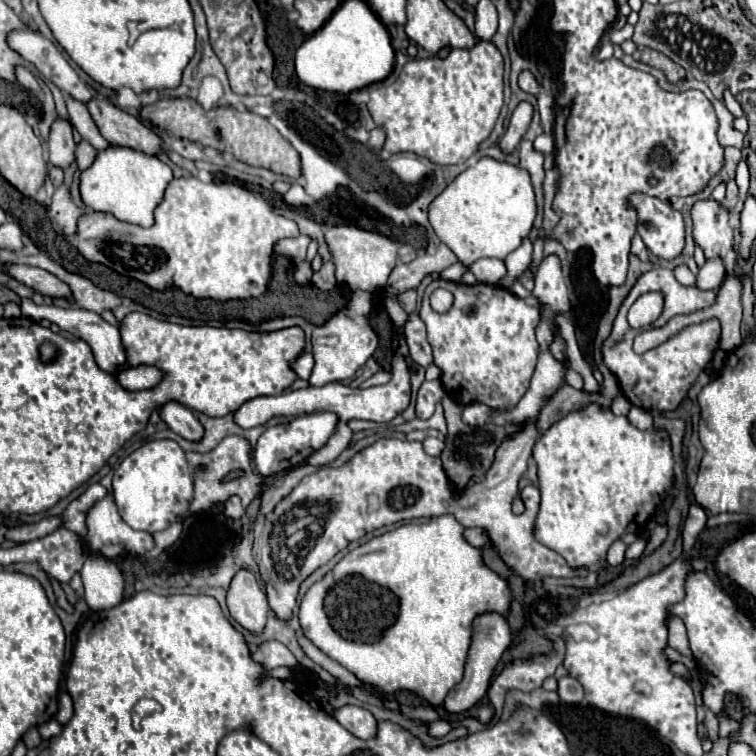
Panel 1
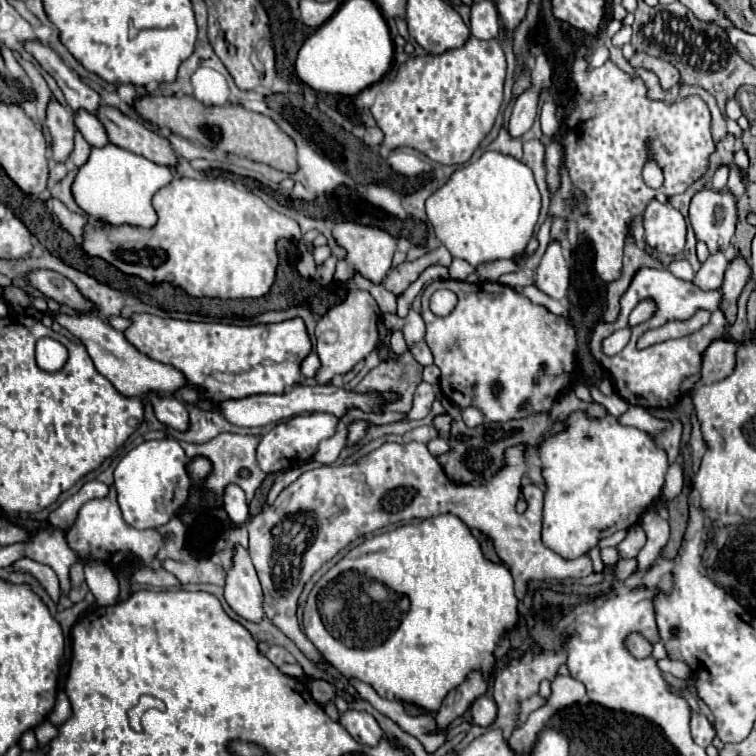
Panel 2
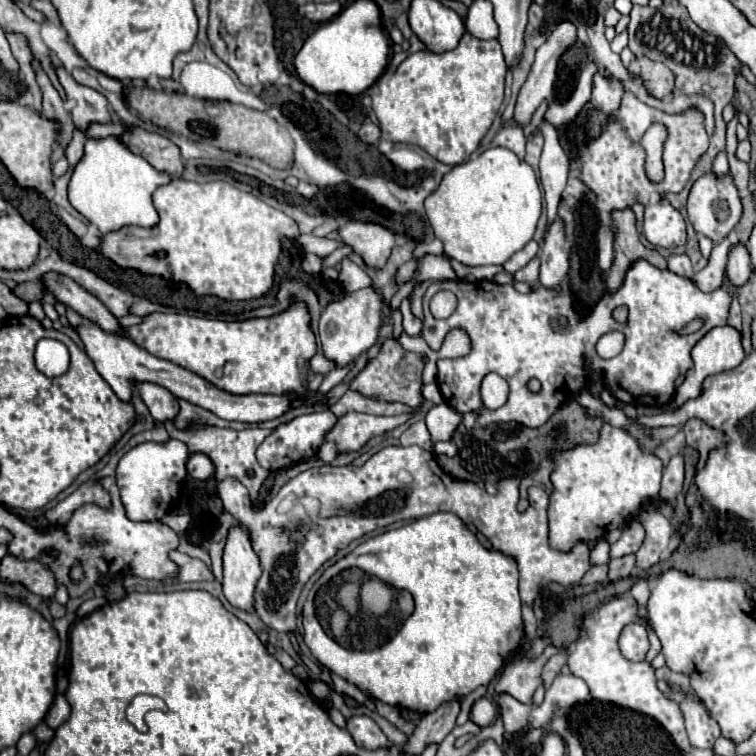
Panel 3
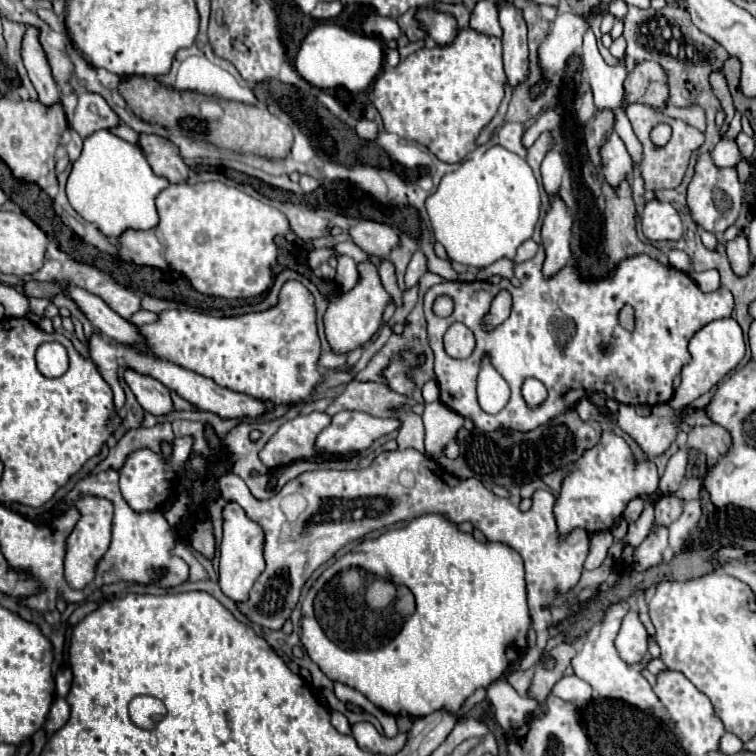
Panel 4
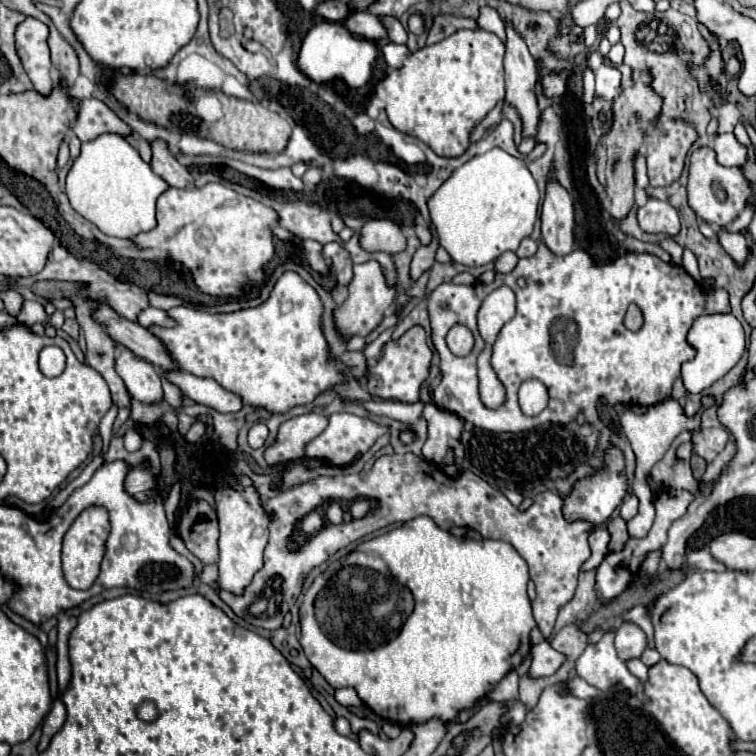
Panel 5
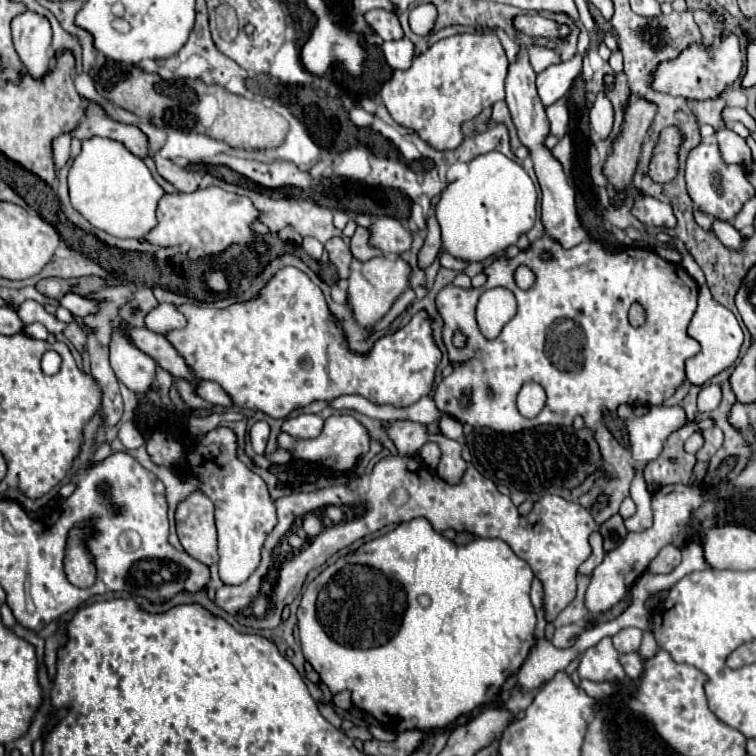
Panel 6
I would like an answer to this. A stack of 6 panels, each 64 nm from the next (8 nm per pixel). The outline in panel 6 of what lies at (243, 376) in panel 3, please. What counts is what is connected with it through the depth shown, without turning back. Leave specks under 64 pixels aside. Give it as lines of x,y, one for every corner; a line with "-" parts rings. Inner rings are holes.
282,268
252,302
234,304
218,310
205,304
182,304
178,312
186,316
186,326
166,334
166,340
178,350
192,374
200,380
218,382
236,400
236,406
260,410
272,418
286,418
292,410
314,400
334,400
342,394
360,394
376,404
410,406
426,396
436,376
436,366
442,358
432,340
430,318
418,312
402,330
378,338
366,356
348,350
340,336
340,326
334,322
322,290
298,268

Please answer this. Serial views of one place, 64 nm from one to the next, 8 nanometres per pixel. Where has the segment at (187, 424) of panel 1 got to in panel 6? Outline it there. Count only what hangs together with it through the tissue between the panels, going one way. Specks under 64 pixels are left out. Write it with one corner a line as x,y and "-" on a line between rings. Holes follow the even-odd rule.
116,328
112,330
110,366
118,380
136,394
150,392
156,382
156,362
144,352
136,352
124,336
116,336

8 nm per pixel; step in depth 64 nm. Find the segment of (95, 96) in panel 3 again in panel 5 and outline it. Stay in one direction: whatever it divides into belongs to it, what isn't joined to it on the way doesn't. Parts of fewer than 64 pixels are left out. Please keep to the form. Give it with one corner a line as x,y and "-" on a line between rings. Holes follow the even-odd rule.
84,98
80,102
76,122
72,126
74,134
84,142
92,140
104,132
114,132
114,134
130,134
130,126
124,124
102,100
98,98

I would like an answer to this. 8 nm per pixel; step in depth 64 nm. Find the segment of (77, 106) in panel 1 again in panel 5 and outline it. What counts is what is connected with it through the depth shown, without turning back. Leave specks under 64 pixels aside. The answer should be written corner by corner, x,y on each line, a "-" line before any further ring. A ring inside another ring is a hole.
132,132
132,134
128,134
128,136
124,136
138,152
140,152
140,156
146,160
146,162
150,162
150,158
152,158
152,150
150,150
150,144
138,134
138,132

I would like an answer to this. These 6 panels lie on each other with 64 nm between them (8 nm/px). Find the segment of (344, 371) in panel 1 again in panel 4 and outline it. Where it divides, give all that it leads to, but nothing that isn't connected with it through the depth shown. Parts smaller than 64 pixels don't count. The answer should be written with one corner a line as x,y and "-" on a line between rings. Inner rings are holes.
368,262
358,264
358,270
360,270
358,286
350,290
348,294
344,294
342,298
332,300
328,310
324,312
324,332
326,332
326,340
334,354
350,354
352,350
368,344
382,324
384,308
392,300
390,294
384,290
380,276
372,264

